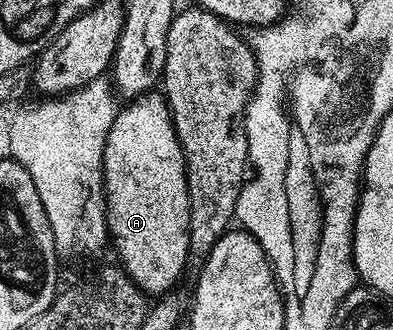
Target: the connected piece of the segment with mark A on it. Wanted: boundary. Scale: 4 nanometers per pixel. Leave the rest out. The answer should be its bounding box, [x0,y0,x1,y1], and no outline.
[103,90,189,294]

